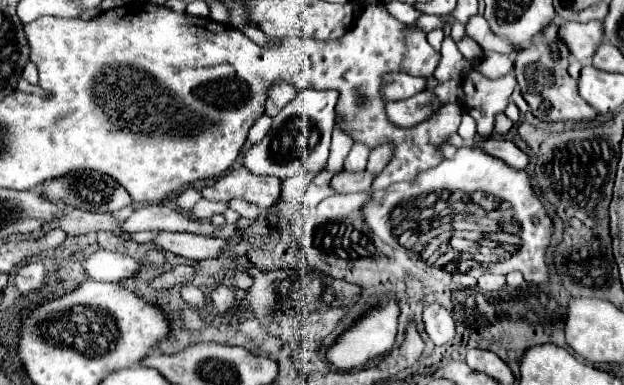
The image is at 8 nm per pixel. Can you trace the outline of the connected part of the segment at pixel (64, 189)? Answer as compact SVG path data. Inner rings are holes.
M76 171L76 173L70 173L70 175L64 175L60 179L52 179L52 181L46 181L42 187L40 187L40 193L54 201L54 203L64 203L64 205L72 205L72 207L78 207L78 209L86 209L86 211L96 211L96 213L114 213L126 205L132 203L130 195L126 189L122 189L122 185L118 181L114 181L112 177L108 175L102 175L102 173L96 173L96 171Z

